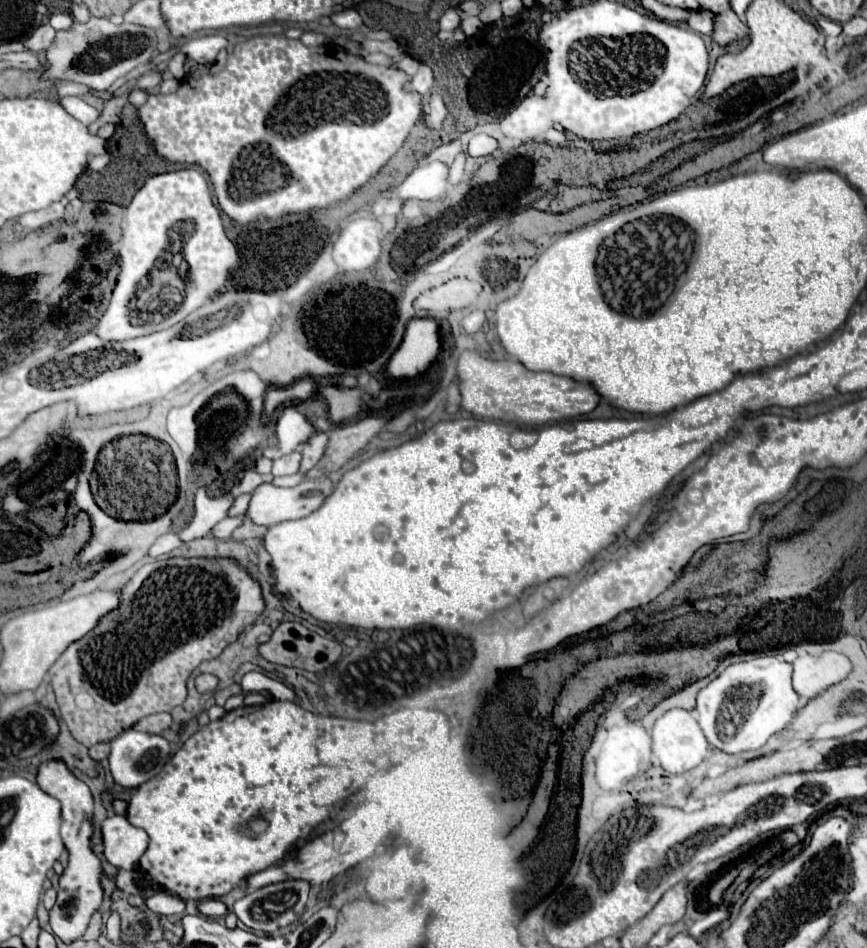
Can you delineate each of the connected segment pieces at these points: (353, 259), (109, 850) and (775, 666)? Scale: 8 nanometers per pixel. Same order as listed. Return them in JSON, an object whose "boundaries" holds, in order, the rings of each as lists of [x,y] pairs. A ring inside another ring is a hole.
{"boundaries":[[[[376,220],[350,222],[334,244],[334,260],[342,270],[366,272],[376,268],[380,258],[380,224]]],[[[110,816],[102,822],[106,860],[124,870],[136,870],[148,848],[148,834],[128,822],[126,816]]],[[[764,656],[748,662],[728,666],[716,680],[712,680],[698,694],[698,722],[708,742],[724,752],[756,750],[766,740],[786,728],[798,712],[798,694],[792,688],[792,664]]]]}

